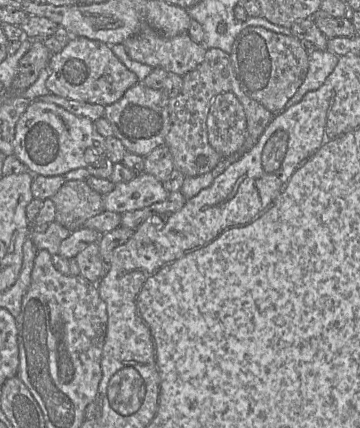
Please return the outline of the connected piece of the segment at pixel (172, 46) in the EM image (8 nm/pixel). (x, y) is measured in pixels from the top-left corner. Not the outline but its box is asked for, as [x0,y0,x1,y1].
[122,29,208,76]

